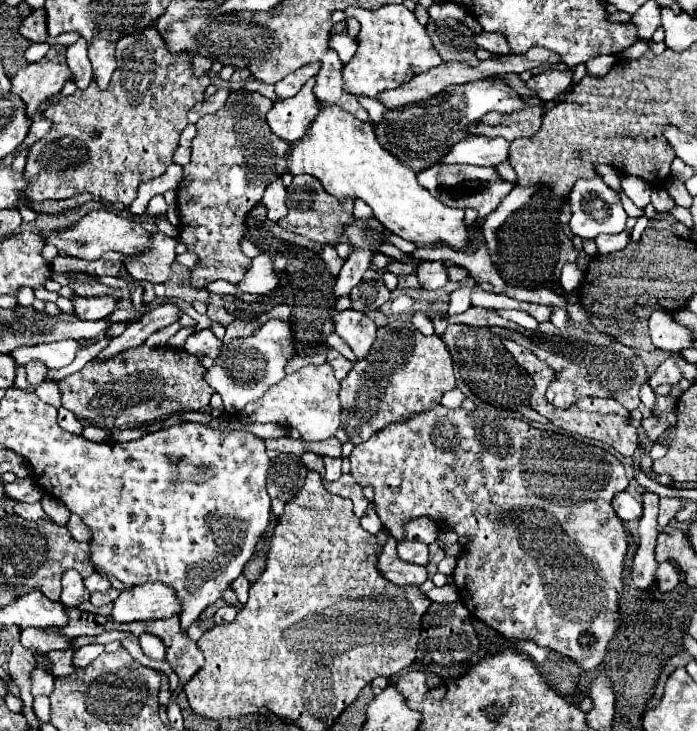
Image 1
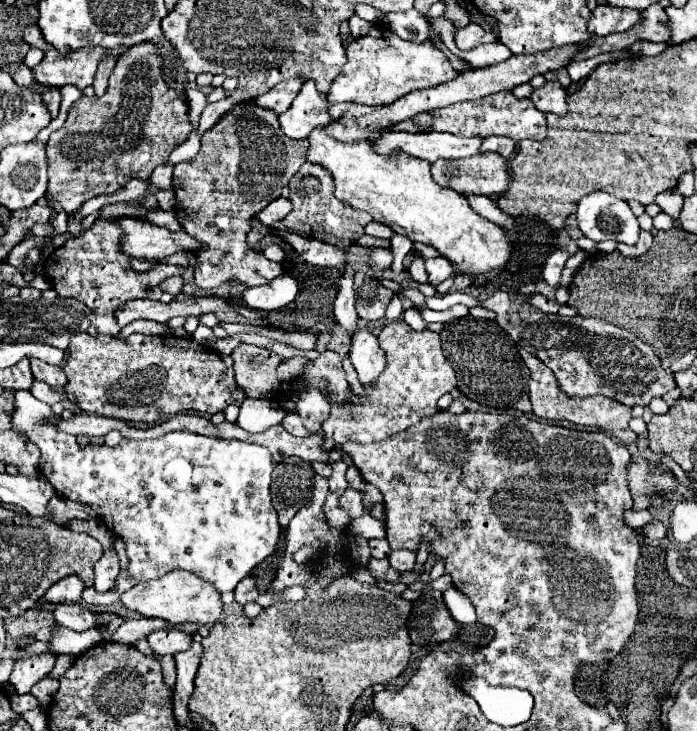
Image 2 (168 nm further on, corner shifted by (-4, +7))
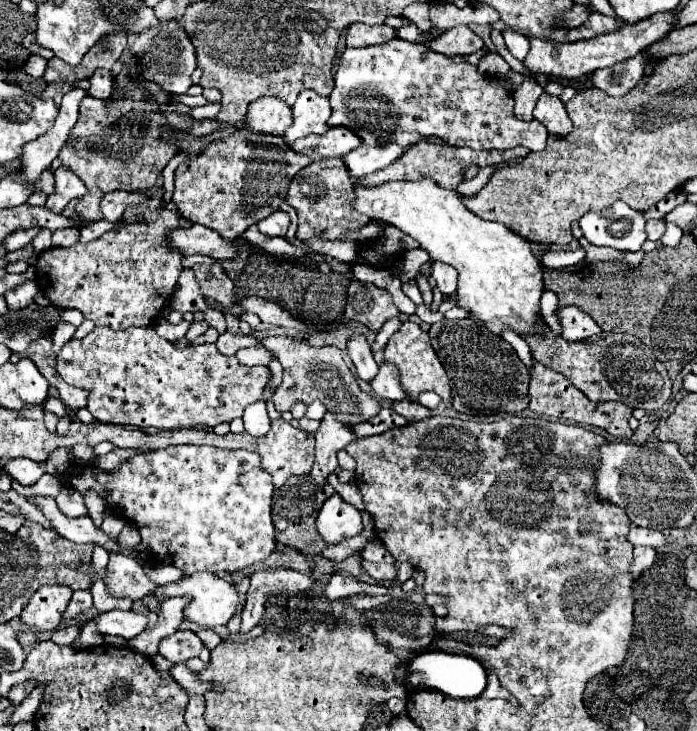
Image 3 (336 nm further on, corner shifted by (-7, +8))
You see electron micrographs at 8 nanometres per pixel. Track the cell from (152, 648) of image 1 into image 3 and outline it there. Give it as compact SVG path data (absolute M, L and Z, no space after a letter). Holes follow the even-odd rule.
M177 630L175 634L171 634L163 644L161 644L161 654L173 662L173 664L183 664L189 658L199 656L203 648L203 642L199 640L199 636L191 630Z

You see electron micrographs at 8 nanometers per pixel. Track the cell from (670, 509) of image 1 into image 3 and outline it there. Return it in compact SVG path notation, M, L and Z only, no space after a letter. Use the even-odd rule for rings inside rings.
M635 548L633 550L633 562L631 562L631 576L639 578L647 568L651 568L651 564L655 562L655 550L651 548Z

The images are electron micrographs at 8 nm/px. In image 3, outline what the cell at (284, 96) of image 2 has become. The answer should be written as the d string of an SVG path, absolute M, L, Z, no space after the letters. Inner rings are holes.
M273 96L255 100L245 114L245 128L249 130L249 134L285 136L289 124L291 124L291 108Z

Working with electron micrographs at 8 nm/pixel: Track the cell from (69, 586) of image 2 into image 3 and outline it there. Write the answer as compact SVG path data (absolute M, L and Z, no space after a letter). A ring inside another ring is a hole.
M43 586L39 588L29 604L21 612L21 622L25 626L33 626L35 630L53 632L57 630L61 616L71 600L73 590L67 586Z

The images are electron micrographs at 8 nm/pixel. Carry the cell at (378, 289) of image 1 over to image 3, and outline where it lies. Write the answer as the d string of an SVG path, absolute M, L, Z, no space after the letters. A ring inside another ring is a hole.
M357 280L349 284L347 306L343 316L347 322L359 322L369 330L377 332L389 318L395 316L399 316L399 310L395 308L389 292Z

